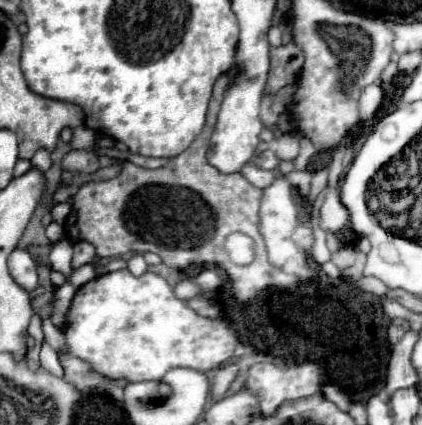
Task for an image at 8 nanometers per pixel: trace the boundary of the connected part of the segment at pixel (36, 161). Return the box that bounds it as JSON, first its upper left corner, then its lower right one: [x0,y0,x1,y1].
[31,150,51,172]

